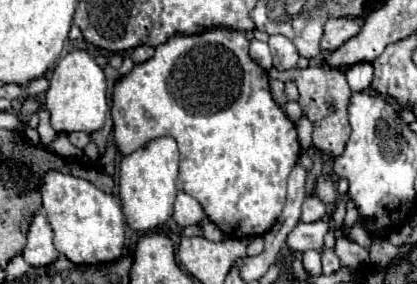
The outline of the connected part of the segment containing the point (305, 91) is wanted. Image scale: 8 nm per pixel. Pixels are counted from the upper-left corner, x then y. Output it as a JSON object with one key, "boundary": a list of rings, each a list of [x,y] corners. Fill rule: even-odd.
{"boundary":[[[308,66],[306,70],[294,68],[288,72],[280,72],[280,70],[272,68],[272,70],[268,70],[268,76],[278,78],[282,82],[296,80],[298,90],[300,90],[298,102],[304,108],[306,116],[314,124],[314,134],[312,134],[314,146],[320,152],[330,154],[332,158],[340,156],[344,152],[344,146],[348,140],[348,104],[350,104],[350,96],[352,96],[344,72],[334,70],[334,68],[326,68],[326,66],[314,66],[314,68]]]}

